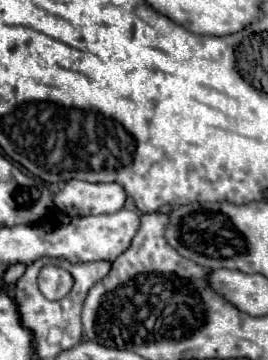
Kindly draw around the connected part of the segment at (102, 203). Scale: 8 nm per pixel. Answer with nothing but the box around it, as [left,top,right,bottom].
[53,180,125,216]

